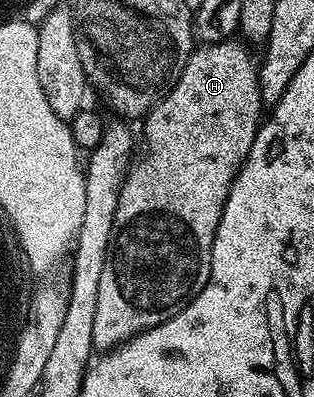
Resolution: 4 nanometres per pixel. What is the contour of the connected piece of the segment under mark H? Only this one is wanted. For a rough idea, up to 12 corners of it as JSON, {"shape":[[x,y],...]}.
{"shape":[[238,38],[147,112],[95,351],[181,313],[265,104]]}

